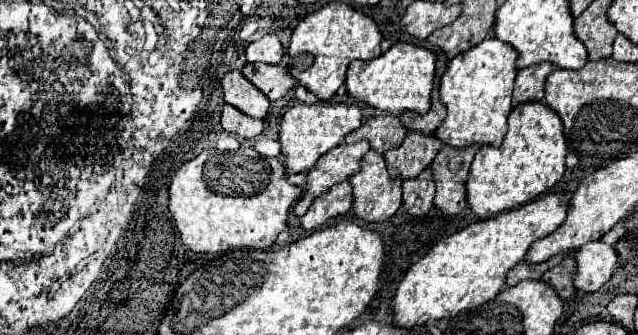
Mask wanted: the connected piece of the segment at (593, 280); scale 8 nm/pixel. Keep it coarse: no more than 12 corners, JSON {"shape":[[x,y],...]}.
{"shape":[[601,240],[575,252],[573,286],[597,292],[613,274],[617,254]]}

